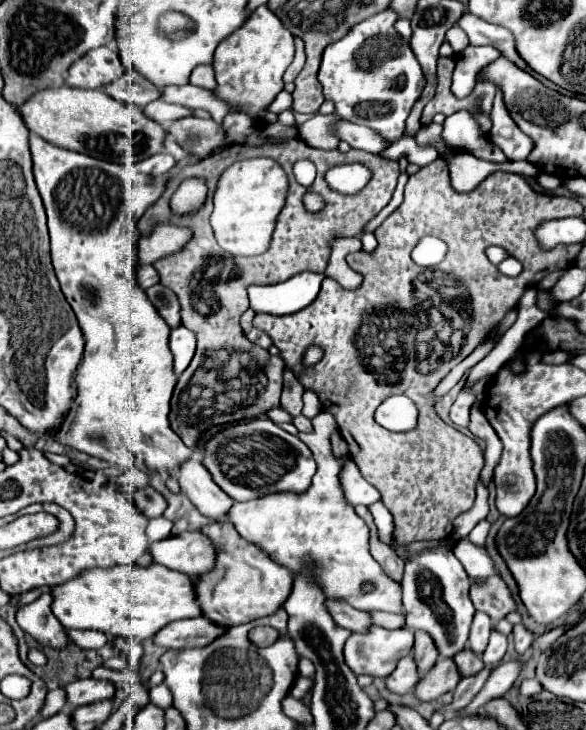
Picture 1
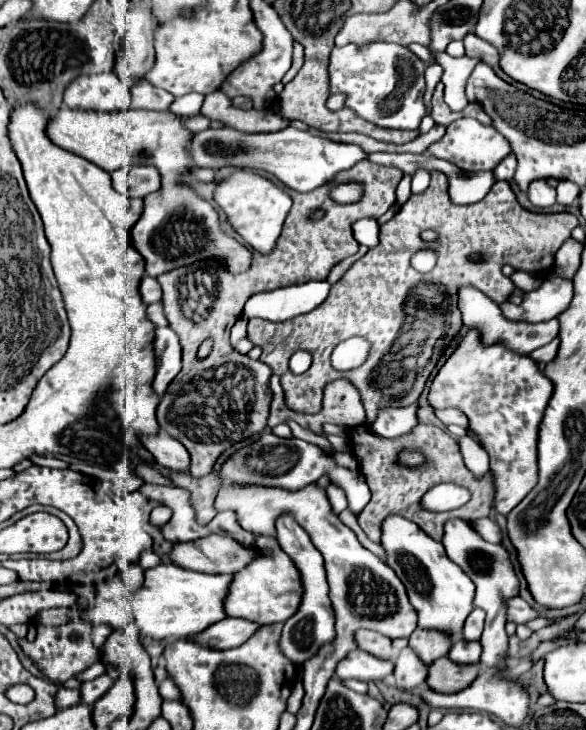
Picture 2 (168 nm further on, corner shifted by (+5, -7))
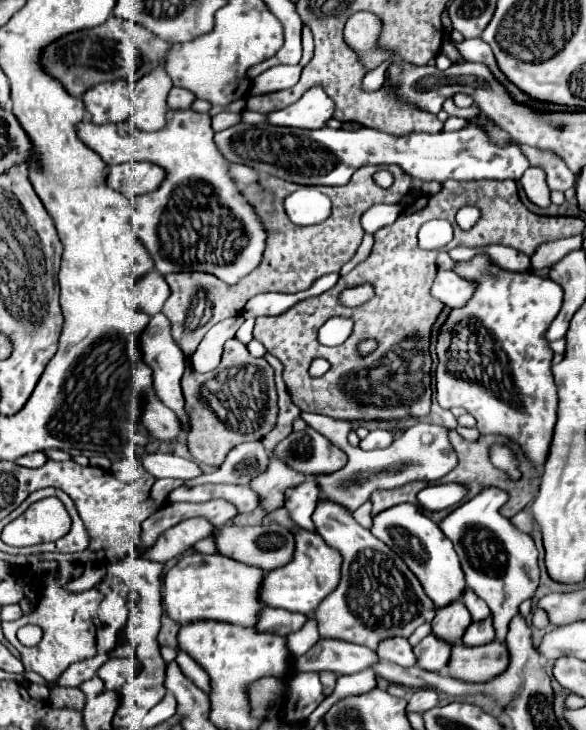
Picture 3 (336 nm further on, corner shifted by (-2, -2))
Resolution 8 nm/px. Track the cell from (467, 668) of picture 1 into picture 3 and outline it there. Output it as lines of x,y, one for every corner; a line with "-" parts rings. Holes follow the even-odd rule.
487,617
485,621
473,621
463,633
463,643
465,645
485,645
493,639
495,639
493,617

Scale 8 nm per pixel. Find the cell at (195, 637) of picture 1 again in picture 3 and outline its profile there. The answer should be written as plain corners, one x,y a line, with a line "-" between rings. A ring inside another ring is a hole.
267,607
267,609
261,611
259,623
255,627
265,631
265,633
277,633
281,637
287,637
289,633
299,631
307,623
307,619
309,617
303,615
303,613
291,613
291,611
285,611
285,609

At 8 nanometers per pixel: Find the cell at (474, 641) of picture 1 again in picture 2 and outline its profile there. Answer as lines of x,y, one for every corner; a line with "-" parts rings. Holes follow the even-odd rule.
474,608
472,614
466,618
466,624
464,624
464,640
478,640
482,636
482,630
484,630
484,614
482,610

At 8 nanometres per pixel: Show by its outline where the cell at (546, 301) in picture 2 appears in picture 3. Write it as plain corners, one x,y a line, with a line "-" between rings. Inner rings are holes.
477,253
469,261
455,263
453,271
461,279
475,283
475,293
461,309
449,309
445,323
439,327
435,345
439,357
435,373
437,401
443,409
463,407
467,413
471,413
477,419
479,433
505,435
511,441
519,443
529,459
541,469
551,445
557,411
557,387
551,373
553,351
549,347
549,341
545,339
545,333
561,309
561,287
555,281
539,277
531,271
513,273
501,269
485,253

